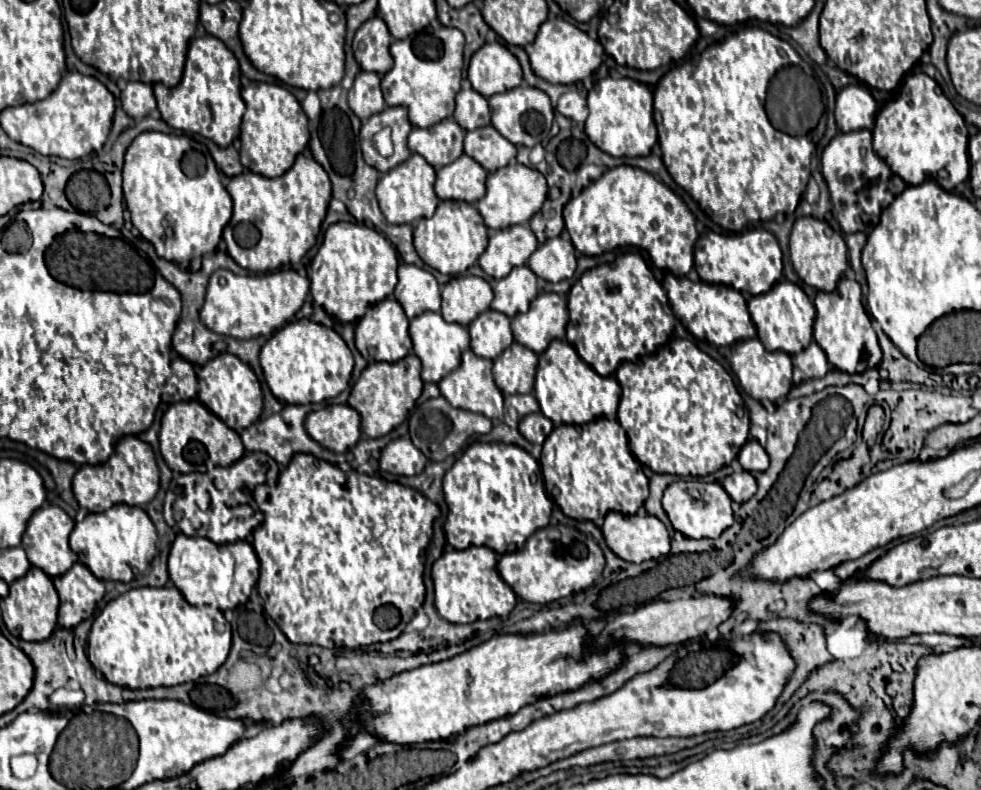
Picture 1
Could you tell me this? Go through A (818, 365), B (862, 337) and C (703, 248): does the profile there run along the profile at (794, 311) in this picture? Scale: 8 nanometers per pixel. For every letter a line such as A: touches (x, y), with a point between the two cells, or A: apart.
A: touches (803, 349)
B: touches (814, 317)
C: touches (768, 290)

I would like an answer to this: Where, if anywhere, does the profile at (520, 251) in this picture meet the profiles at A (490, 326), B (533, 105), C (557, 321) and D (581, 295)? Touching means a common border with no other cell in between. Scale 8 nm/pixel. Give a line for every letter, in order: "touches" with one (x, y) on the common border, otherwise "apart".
A: apart
B: apart
C: apart
D: apart

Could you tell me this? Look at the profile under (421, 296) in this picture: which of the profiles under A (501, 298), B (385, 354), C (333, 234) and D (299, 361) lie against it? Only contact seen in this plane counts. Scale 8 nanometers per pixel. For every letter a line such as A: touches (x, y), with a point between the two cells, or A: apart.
A: apart
B: touches (401, 306)
C: touches (398, 278)
D: apart

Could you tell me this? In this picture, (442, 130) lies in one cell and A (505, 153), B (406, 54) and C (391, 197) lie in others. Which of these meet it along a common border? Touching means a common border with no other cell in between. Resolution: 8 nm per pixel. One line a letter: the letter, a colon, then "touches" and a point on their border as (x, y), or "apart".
A: touches (463, 141)
B: touches (434, 124)
C: touches (424, 159)

